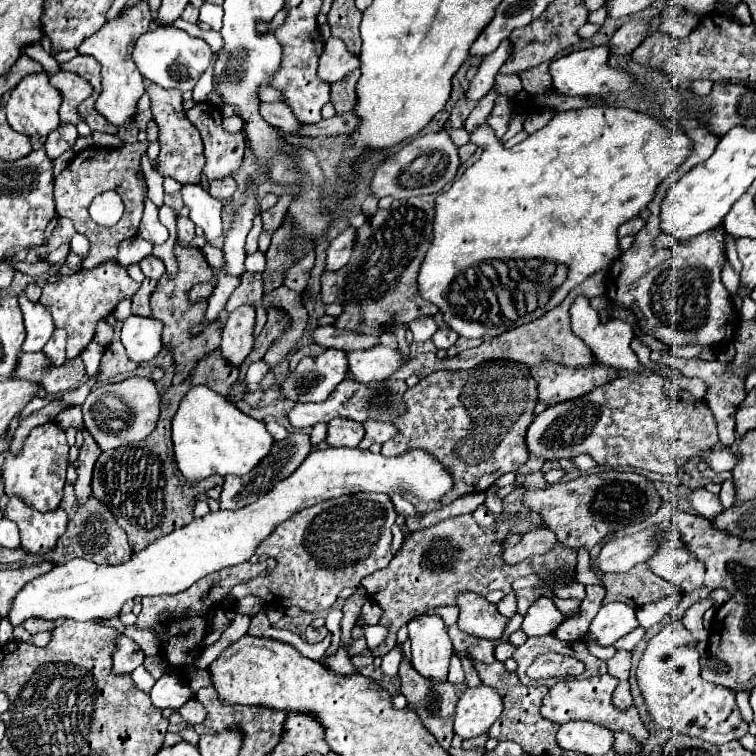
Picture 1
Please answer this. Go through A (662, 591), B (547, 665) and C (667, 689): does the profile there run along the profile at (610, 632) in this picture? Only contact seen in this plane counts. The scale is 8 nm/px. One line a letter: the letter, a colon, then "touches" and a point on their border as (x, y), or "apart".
A: touches (620, 601)
B: apart
C: apart

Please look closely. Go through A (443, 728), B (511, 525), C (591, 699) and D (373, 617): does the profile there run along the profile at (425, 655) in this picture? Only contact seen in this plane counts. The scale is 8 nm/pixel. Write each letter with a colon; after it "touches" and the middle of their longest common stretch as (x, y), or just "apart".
A: touches (425, 675)
B: touches (415, 617)
C: apart
D: apart

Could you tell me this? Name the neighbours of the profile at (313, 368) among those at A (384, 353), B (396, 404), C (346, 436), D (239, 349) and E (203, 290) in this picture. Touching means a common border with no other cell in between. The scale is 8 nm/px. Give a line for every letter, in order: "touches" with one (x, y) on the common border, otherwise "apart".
A: touches (348, 363)
B: touches (328, 396)
C: apart
D: apart
E: apart

